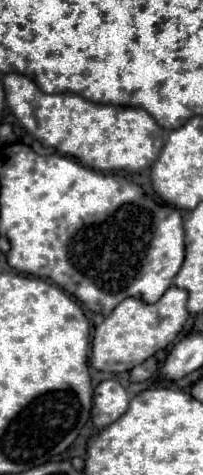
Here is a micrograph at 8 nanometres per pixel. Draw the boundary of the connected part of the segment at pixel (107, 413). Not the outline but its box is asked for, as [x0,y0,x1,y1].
[92,380,128,428]

